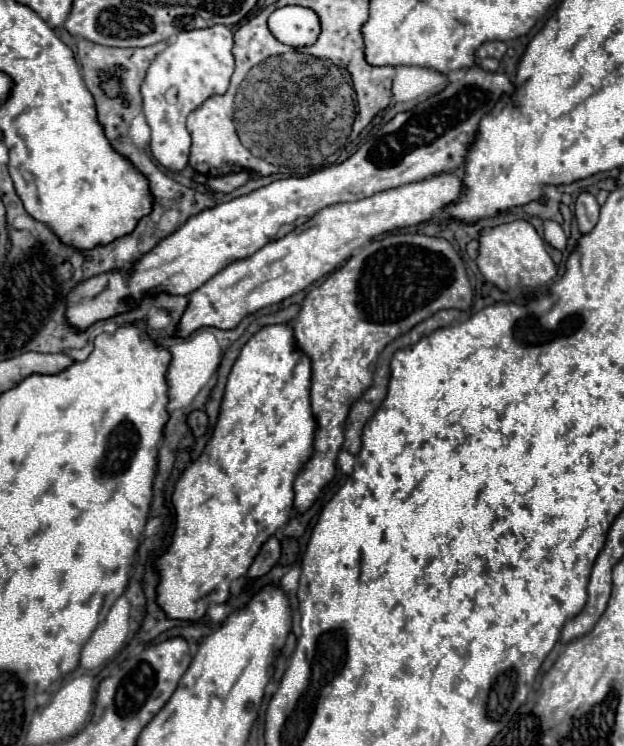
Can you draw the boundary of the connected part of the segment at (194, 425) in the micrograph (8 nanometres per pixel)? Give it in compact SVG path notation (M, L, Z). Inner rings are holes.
M201 410L191 412L191 416L189 416L189 426L191 426L191 430L193 430L195 436L203 436L203 434L207 432L207 428L209 428L209 418L207 418L207 414L201 412Z

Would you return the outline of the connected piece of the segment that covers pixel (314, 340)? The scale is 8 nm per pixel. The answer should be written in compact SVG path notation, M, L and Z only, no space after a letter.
M413 232L387 234L383 238L369 242L365 248L355 252L339 270L335 270L325 282L315 286L305 296L299 316L293 324L293 330L299 348L313 362L311 406L317 428L315 428L315 454L305 464L305 468L301 470L301 474L293 484L297 512L305 512L321 494L323 486L327 486L333 480L335 458L343 444L343 430L349 408L371 386L379 352L399 334L405 334L421 320L433 316L437 310L443 308L467 310L471 306L471 300L473 300L473 288L467 280L465 264L461 256L455 252L455 248L445 238L433 238Z

